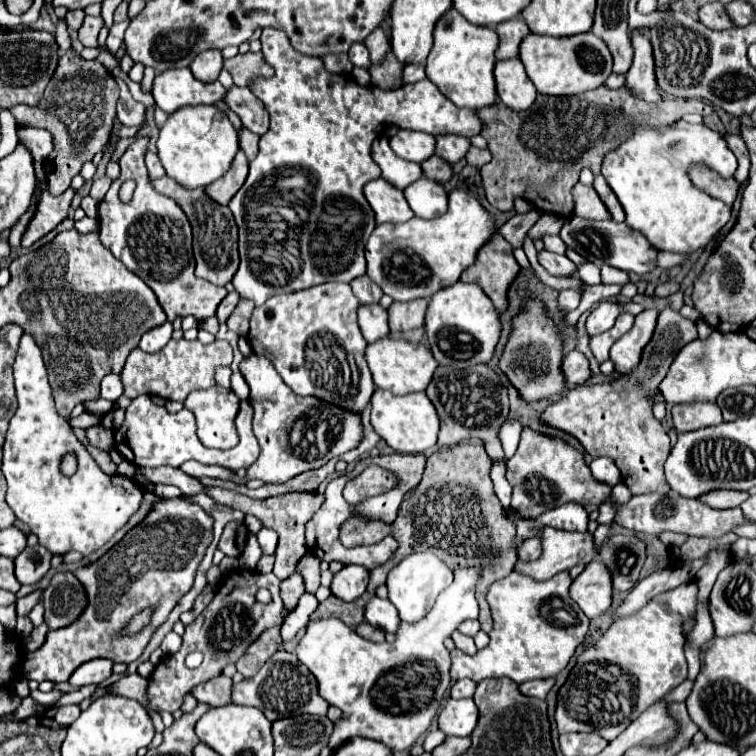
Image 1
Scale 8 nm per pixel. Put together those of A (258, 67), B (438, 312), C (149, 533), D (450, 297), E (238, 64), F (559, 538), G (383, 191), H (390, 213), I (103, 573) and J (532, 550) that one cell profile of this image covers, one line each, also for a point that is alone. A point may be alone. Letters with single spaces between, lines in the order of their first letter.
A E
B D
C I
F
G H
J

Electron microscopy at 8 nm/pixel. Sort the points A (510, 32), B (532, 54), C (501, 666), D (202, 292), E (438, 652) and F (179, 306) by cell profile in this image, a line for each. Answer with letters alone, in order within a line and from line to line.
A
B
C
D F
E

